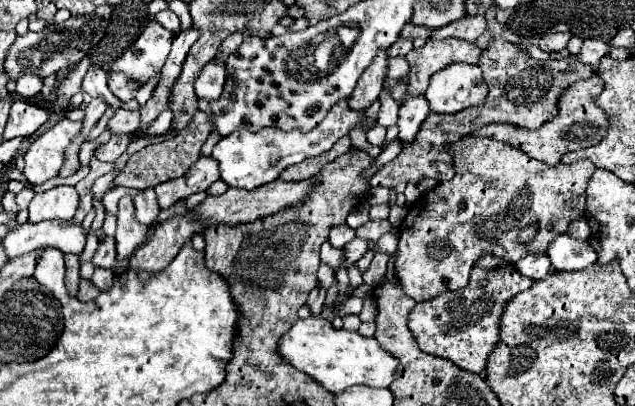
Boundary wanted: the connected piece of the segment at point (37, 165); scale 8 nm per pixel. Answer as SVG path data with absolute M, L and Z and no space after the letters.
M61 118L53 128L43 132L25 154L25 178L31 184L42 184L57 176L65 164L65 152L81 131L82 122Z

